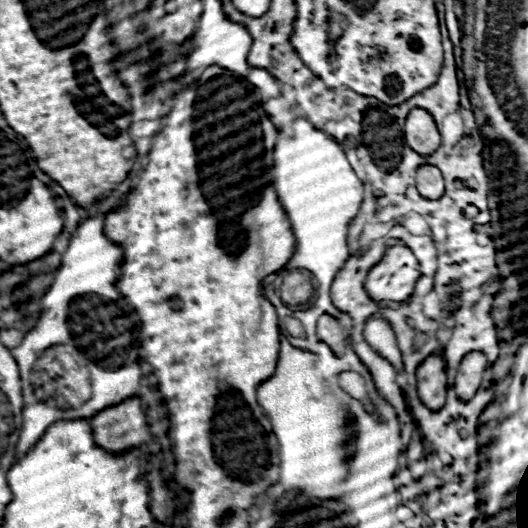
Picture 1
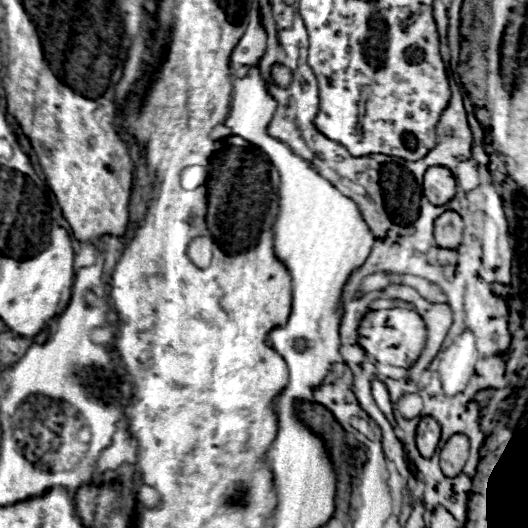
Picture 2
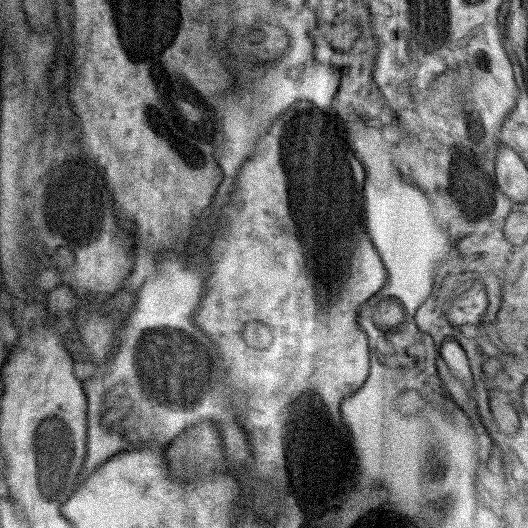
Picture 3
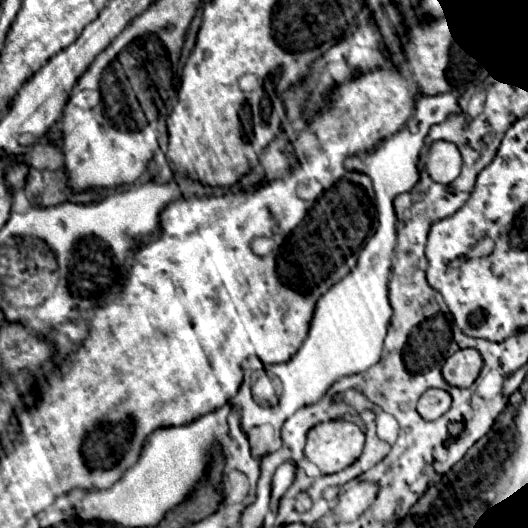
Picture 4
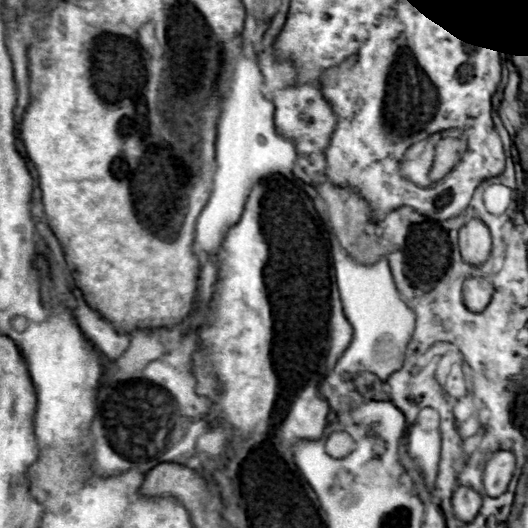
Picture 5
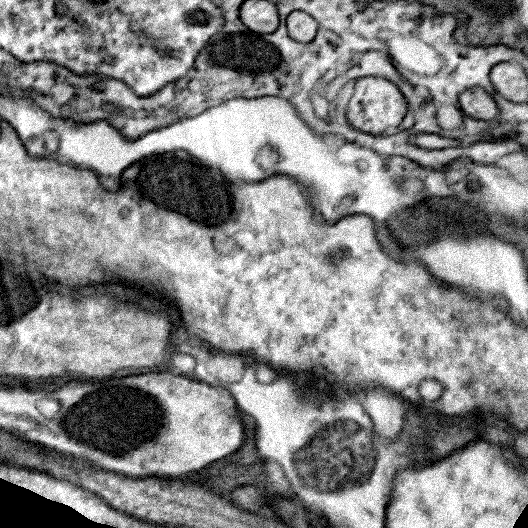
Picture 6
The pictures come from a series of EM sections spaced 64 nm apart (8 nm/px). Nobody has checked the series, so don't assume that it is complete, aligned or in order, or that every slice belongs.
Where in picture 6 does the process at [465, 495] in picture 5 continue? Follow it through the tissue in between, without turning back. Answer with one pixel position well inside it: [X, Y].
[476, 102]

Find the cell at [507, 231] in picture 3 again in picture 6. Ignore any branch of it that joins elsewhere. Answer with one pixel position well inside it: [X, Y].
[303, 27]

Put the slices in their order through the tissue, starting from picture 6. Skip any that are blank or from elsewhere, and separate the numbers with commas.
6, 2, 4, 1, 3, 5

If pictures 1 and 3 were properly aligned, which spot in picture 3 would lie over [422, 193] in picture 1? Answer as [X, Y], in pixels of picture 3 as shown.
[509, 231]

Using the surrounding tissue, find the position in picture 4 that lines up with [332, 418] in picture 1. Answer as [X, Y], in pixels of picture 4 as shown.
[193, 492]

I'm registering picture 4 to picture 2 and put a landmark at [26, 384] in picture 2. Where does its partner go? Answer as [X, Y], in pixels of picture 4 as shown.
[41, 223]

